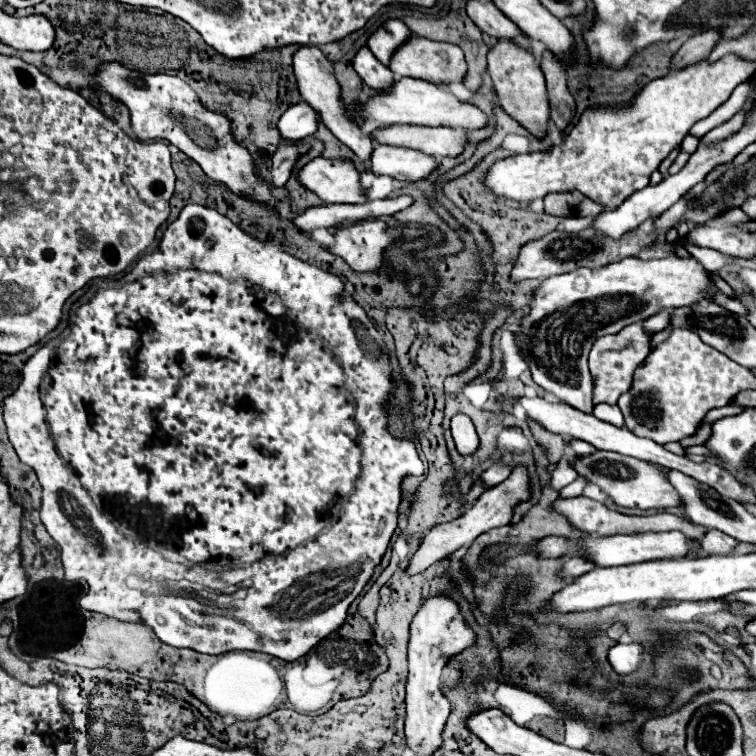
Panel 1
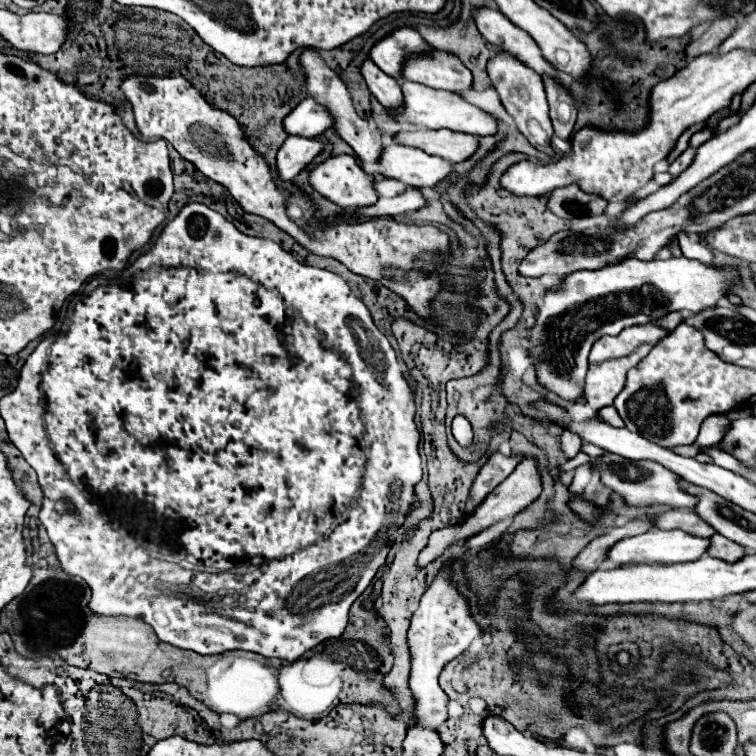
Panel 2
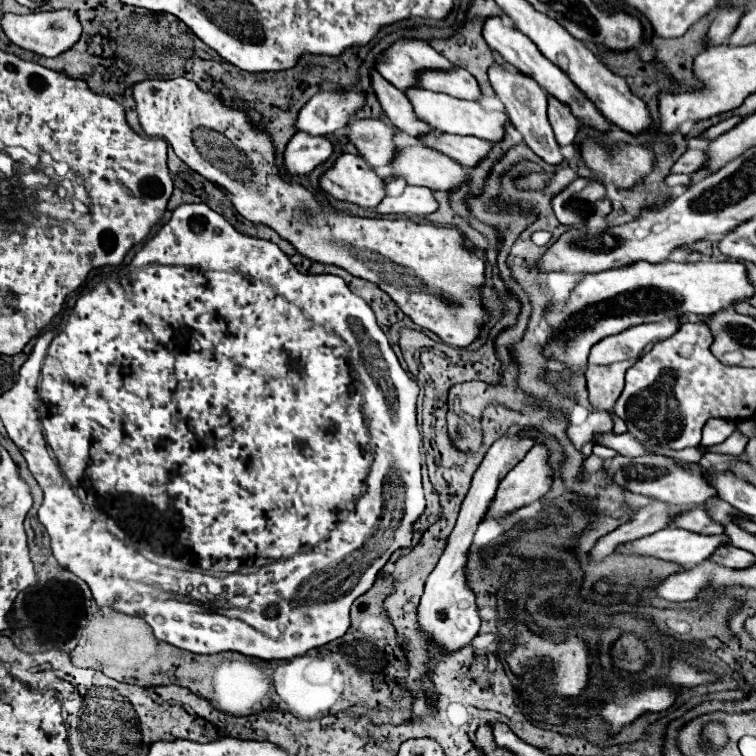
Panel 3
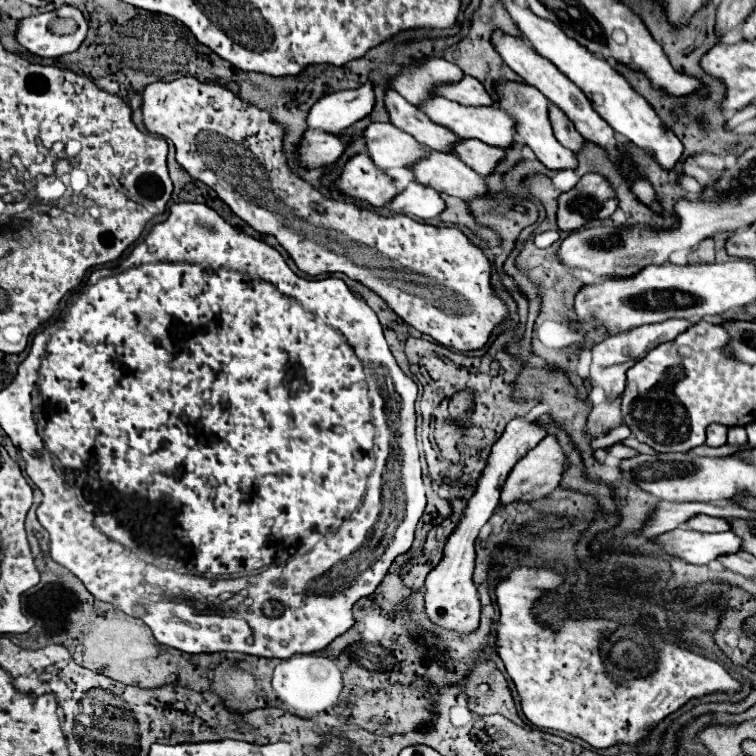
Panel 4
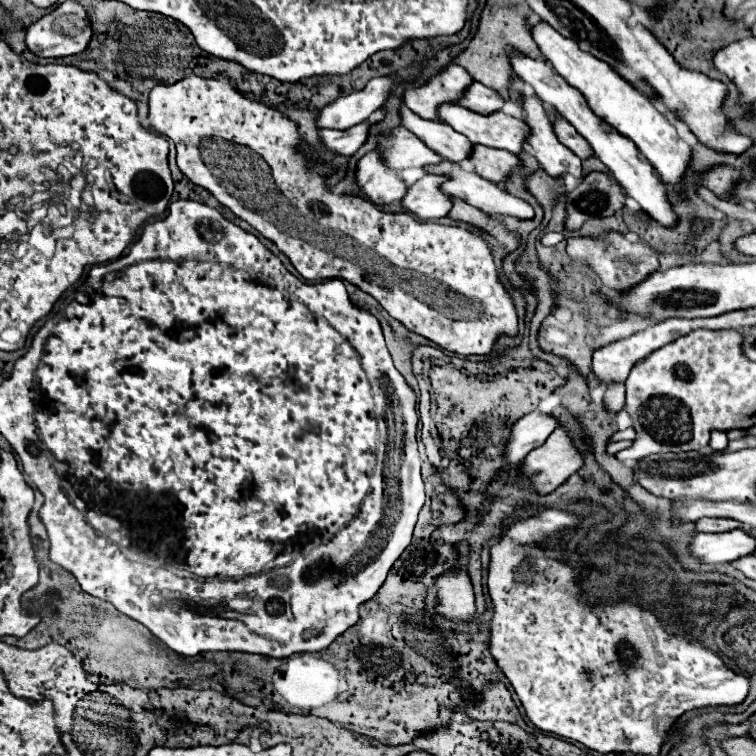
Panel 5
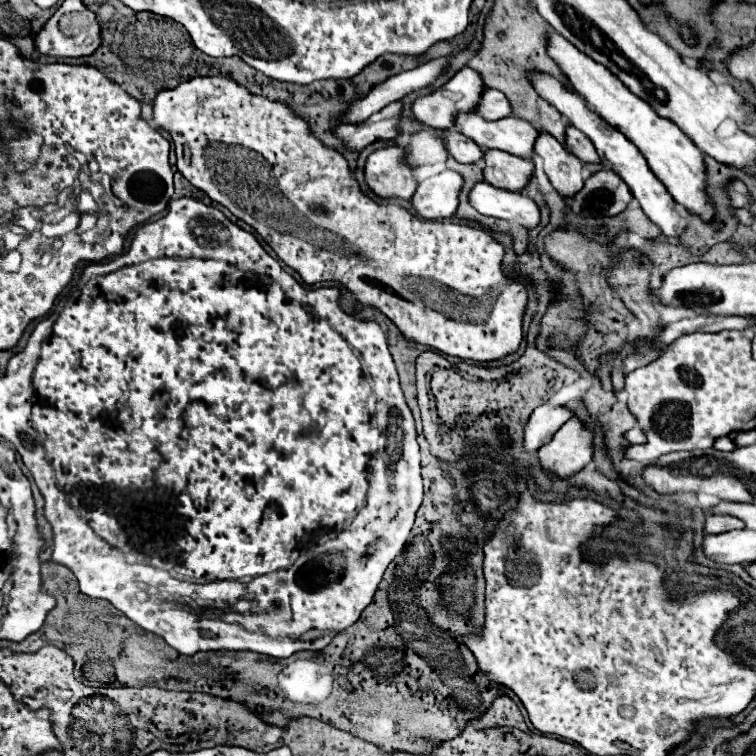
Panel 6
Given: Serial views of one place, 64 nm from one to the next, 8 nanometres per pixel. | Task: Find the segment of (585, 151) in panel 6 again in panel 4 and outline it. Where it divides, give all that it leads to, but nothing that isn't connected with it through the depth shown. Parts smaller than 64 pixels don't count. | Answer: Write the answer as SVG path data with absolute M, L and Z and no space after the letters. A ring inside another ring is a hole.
M550 104L550 124L552 124L552 128L554 128L556 140L558 140L562 146L566 146L566 148L570 148L570 150L574 150L574 152L580 150L584 138L580 136L580 132L576 132L576 128L574 128L574 124L568 120L568 116L564 116L554 104Z

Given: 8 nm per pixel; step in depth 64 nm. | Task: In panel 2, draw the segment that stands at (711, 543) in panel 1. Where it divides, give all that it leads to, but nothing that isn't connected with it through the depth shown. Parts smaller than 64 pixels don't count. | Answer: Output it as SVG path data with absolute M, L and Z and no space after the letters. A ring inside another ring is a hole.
M720 534L710 536L710 540L712 540L712 544L708 546L708 552L706 552L708 556L722 558L722 560L728 560L728 562L734 562L734 560L740 560L742 556L746 556L746 550L740 544L732 542L732 540L728 540Z

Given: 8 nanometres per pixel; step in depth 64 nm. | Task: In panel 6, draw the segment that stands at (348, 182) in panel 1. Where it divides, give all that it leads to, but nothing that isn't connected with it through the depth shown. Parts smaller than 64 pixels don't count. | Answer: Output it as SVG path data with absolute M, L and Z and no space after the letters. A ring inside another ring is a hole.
M390 146L372 152L364 164L364 180L368 188L382 200L408 200L416 190L416 180L404 164L404 148Z

